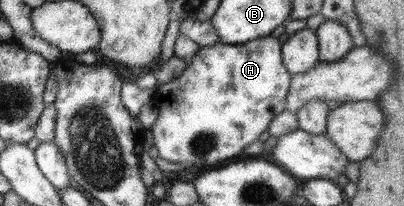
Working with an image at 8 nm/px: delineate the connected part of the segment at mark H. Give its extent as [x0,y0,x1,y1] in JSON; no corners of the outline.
[148,37,292,166]

